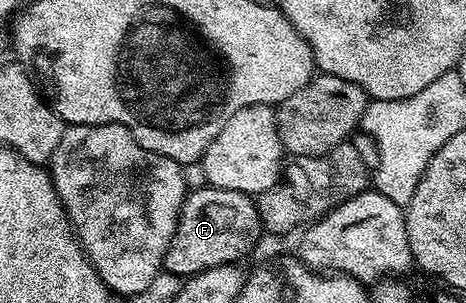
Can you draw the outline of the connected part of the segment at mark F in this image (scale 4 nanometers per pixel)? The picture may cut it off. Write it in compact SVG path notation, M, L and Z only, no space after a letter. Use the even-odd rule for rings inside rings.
M201 186L187 191L186 200L178 215L178 225L166 251L164 268L179 278L195 276L216 266L238 264L264 236L257 203L247 193Z

